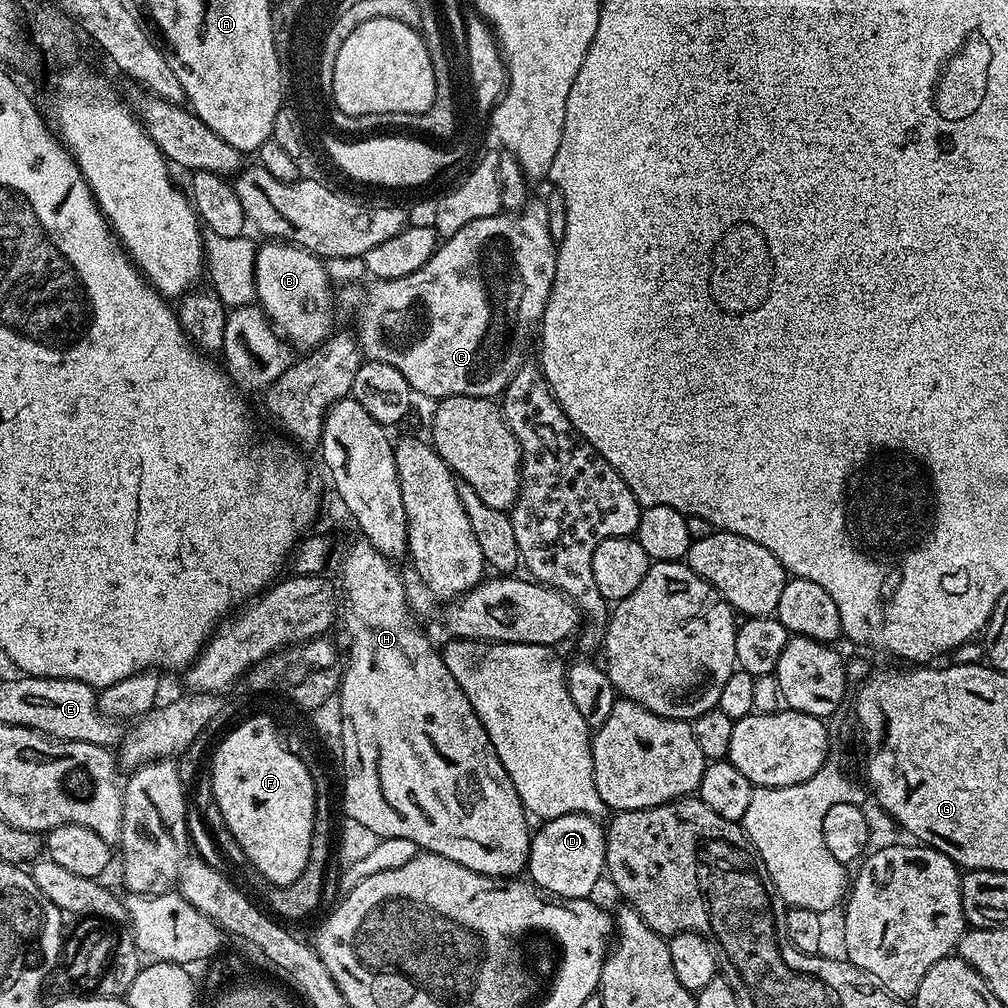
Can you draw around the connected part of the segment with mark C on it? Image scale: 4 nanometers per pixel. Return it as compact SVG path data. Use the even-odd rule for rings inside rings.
M529 199L523 210L515 214L499 214L497 216L478 218L468 225L462 226L452 237L445 239L437 247L433 256L414 274L406 278L394 278L393 280L371 281L369 288L364 288L361 292L356 292L349 298L348 304L352 307L352 312L356 315L356 328L354 335L360 341L360 351L364 353L368 360L389 363L394 366L406 382L412 388L413 393L421 392L424 396L433 396L433 401L439 402L445 396L486 396L496 398L503 393L504 388L512 380L512 375L525 363L524 351L528 348L528 339L533 339L538 325L544 319L544 307L550 298L550 290L554 282L556 273L556 250L557 241L552 239L550 230L550 217L546 214L547 199Z

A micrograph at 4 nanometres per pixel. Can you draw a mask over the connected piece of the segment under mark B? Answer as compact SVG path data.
M264 242L257 247L256 300L289 345L312 350L332 335L332 288L325 261L313 252L283 242Z

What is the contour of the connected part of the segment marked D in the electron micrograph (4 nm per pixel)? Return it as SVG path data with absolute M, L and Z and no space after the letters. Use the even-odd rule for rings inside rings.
M562 814L558 818L554 818L553 820L543 821L539 825L540 829L535 829L534 835L532 837L532 845L528 847L528 862L526 865L526 876L531 883L535 884L537 888L540 889L541 892L553 897L559 898L565 902L570 900L582 900L588 897L591 897L593 894L592 891L596 888L596 883L599 882L600 876L605 875L606 865L604 863L604 855L606 854L606 846L604 845L606 839L606 828L603 823L597 817L587 816L586 814Z

